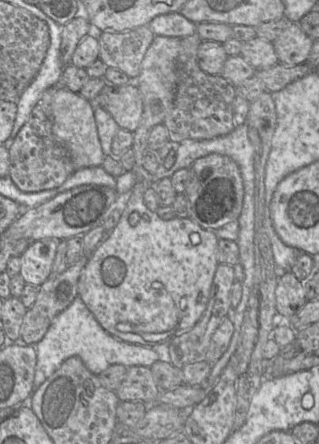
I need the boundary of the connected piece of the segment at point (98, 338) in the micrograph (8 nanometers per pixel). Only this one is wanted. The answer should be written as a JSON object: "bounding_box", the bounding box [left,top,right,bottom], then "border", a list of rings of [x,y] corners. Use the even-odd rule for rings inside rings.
{"bounding_box":[34,295,161,391],"border":[[[80,295],[53,320],[46,334],[35,345],[35,348],[37,364],[34,391],[57,371],[65,360],[72,356],[80,357],[85,366],[95,375],[99,375],[114,364],[150,368],[161,358],[161,352],[154,348],[131,344],[109,334],[86,306]]]}

